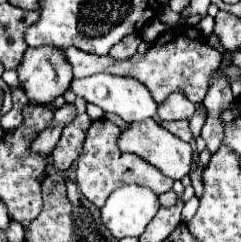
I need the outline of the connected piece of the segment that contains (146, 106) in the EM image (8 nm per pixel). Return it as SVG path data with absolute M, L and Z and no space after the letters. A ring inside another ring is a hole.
M98 73L92 77L84 77L80 81L72 81L70 89L74 91L76 97L84 97L88 103L98 105L100 109L104 109L106 113L114 113L118 117L122 117L124 121L132 123L132 121L142 121L148 117L156 117L156 109L158 103L152 101L152 95L148 93L148 87L142 85L140 81L132 79L132 77L120 77L120 75L110 75L110 73Z

